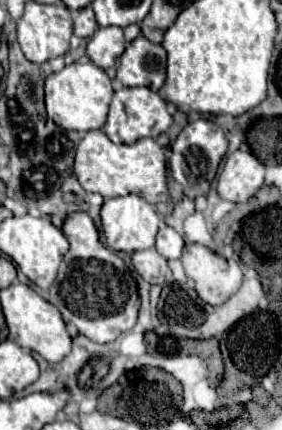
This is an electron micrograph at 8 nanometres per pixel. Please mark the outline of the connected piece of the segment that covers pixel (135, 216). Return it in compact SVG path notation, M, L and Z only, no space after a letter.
M124 195L124 197L114 197L106 199L102 209L100 209L100 219L102 219L102 229L106 235L106 243L112 251L140 251L140 249L150 249L154 247L154 237L160 227L160 217L154 205L146 203L138 195Z

